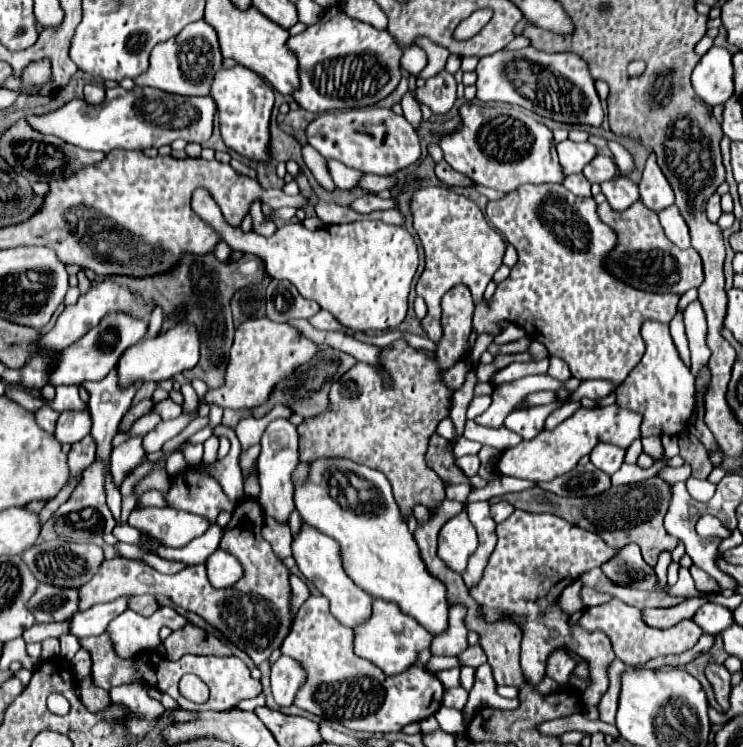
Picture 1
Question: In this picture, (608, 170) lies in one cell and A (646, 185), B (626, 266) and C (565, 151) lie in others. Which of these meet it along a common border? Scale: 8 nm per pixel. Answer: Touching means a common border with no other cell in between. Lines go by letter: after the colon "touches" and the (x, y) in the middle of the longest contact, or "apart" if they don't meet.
A: apart
B: apart
C: touches (588, 162)

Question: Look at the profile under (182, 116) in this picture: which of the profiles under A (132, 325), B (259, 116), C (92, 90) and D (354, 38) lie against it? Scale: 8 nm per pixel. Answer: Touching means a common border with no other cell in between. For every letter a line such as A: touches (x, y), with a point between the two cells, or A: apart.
A: apart
B: touches (214, 103)
C: touches (98, 102)
D: apart

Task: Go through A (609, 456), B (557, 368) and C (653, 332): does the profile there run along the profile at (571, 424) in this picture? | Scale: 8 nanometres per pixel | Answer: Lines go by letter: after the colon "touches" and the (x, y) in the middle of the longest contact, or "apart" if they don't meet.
A: touches (608, 443)
B: apart
C: touches (634, 411)

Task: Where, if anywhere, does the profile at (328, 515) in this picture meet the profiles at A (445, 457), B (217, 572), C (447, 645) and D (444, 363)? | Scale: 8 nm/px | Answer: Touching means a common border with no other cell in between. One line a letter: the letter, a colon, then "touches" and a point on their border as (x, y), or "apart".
A: apart
B: apart
C: touches (447, 623)
D: touches (369, 468)

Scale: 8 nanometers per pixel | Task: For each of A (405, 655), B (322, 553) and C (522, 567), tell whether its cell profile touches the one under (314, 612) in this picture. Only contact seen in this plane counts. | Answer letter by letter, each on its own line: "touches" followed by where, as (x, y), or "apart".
A: touches (373, 662)
B: touches (333, 613)
C: apart

